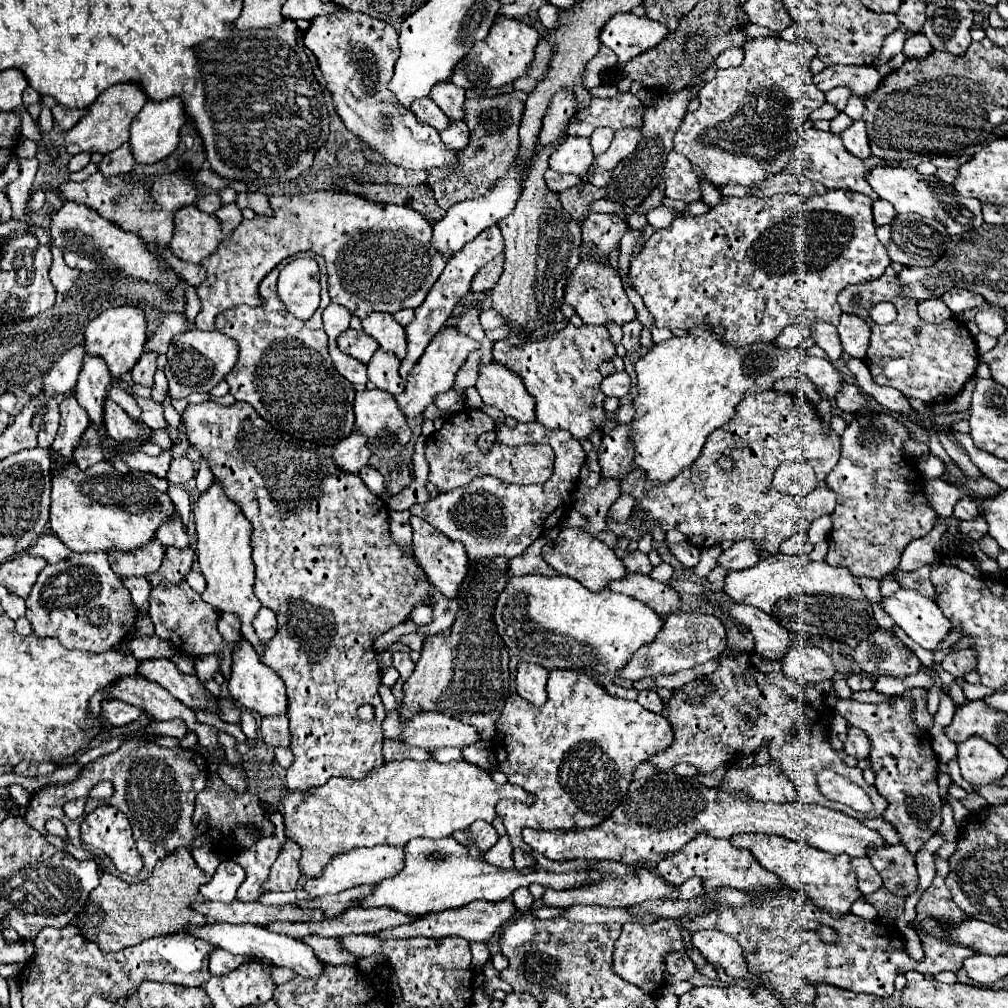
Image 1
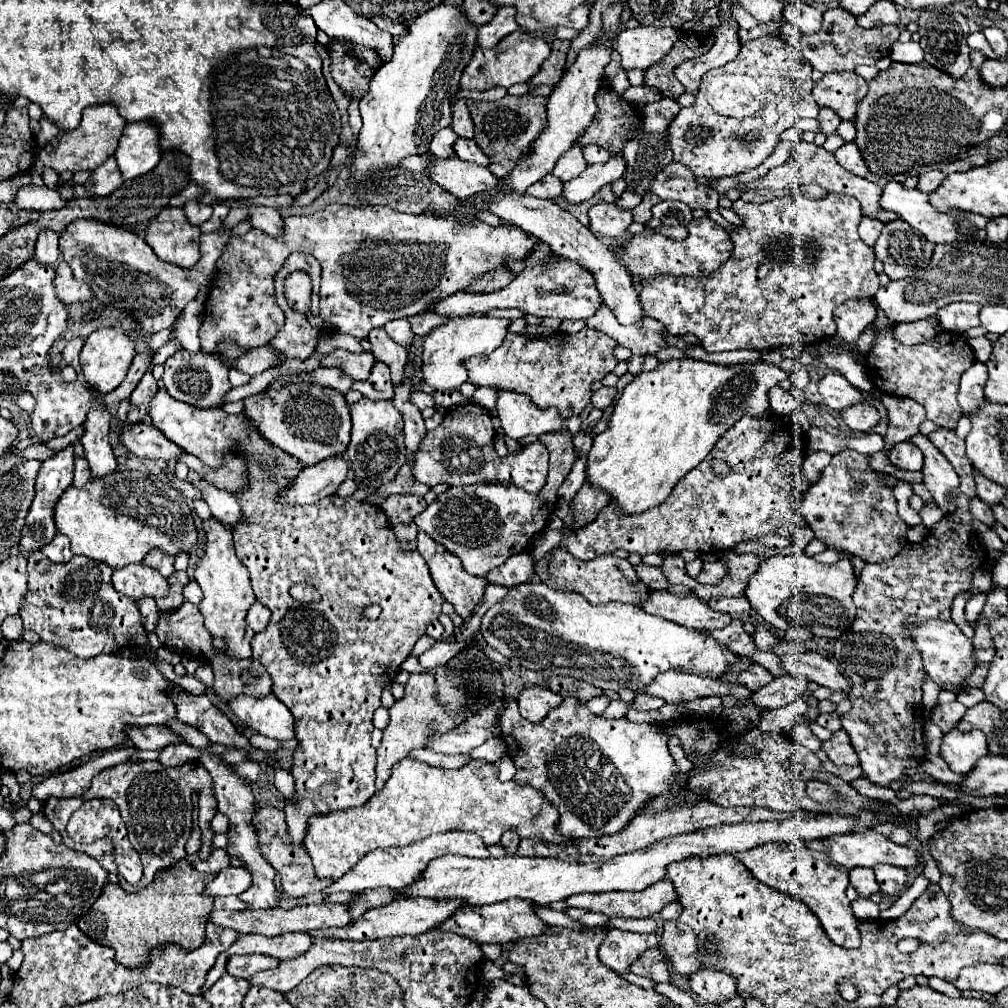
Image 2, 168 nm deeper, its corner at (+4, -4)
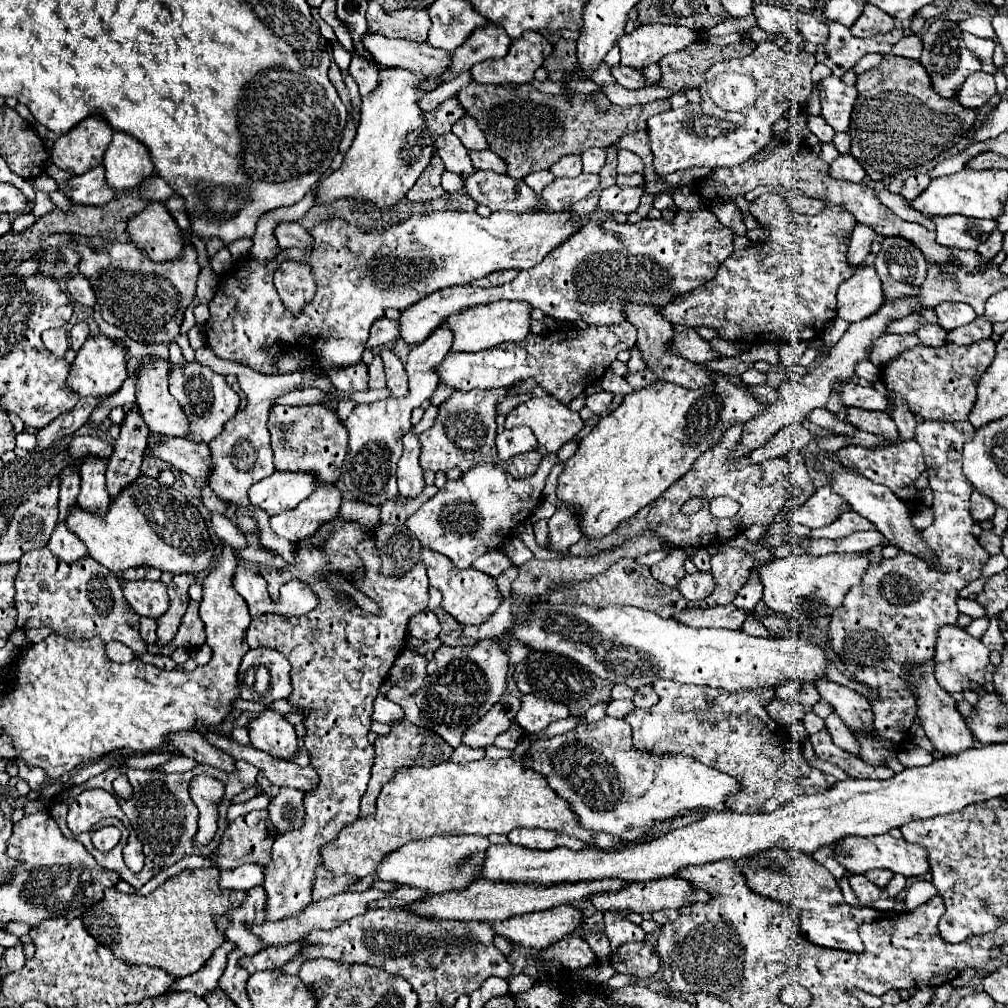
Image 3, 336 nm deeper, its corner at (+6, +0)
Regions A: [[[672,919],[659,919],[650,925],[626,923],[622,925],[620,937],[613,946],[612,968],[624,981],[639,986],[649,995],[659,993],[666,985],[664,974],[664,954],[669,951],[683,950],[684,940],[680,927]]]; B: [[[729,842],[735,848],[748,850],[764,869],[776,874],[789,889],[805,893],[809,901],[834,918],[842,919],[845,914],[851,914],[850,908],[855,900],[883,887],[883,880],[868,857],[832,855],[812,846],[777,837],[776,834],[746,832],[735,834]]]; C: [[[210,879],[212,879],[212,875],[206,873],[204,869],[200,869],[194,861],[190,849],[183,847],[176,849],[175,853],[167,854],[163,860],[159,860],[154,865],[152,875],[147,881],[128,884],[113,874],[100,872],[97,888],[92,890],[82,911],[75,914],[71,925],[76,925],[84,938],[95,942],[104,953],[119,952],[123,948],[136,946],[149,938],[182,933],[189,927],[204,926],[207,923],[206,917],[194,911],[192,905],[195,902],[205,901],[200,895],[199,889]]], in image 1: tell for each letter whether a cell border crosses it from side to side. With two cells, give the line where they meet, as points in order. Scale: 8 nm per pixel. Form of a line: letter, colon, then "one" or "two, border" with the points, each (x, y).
A: one
B: two, border (852, 858), (850, 863), (856, 877), (857, 889), (863, 895)
C: one

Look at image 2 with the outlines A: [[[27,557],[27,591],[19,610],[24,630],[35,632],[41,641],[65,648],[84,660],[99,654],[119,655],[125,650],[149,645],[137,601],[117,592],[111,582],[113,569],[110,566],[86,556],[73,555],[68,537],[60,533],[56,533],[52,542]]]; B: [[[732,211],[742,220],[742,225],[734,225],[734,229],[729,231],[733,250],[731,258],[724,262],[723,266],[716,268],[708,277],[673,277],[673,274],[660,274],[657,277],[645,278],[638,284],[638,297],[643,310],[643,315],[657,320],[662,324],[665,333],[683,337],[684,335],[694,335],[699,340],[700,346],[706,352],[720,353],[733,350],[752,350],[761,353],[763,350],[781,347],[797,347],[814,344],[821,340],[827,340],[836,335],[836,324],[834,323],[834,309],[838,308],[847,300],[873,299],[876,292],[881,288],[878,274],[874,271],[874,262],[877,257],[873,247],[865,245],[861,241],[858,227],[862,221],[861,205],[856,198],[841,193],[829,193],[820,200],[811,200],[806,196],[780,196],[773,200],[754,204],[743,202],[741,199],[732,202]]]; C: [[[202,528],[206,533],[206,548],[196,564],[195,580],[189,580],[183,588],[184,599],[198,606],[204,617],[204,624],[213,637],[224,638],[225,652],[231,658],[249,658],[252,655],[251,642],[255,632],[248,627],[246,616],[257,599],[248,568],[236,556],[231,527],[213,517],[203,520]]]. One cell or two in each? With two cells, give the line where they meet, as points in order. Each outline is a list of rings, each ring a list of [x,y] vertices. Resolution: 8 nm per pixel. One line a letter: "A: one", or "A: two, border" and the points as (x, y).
A: two, border (40, 551), (55, 562), (65, 562), (73, 555)
B: one
C: two, border (195, 578), (202, 595), (198, 604)

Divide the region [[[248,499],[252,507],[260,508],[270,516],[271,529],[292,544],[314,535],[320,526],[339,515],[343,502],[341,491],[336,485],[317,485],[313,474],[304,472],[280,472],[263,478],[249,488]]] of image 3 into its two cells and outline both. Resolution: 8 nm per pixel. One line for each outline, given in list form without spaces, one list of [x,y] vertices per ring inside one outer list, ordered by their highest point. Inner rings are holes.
[[[275,471],[249,488],[248,499],[252,507],[260,508],[271,517],[293,510],[309,498],[316,487],[313,474]]]
[[[317,485],[309,498],[293,510],[271,516],[269,524],[275,534],[296,545],[314,535],[322,524],[334,520],[342,502],[341,491],[336,485]]]

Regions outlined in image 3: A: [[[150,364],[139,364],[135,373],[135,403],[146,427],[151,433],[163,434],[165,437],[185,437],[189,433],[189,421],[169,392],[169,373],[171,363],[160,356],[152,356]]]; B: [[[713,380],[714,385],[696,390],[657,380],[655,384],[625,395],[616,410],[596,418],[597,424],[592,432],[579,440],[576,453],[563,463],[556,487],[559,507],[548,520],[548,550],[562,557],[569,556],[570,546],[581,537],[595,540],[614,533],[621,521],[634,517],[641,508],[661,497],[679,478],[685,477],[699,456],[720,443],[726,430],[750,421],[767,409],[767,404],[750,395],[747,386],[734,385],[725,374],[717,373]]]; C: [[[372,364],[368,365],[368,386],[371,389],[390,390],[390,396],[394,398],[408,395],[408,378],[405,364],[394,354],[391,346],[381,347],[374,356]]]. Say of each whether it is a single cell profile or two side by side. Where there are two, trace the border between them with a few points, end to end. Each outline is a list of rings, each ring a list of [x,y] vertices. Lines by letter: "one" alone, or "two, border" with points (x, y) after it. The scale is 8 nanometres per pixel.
A: one
B: two, border (559, 505), (564, 504), (575, 514), (576, 523), (582, 536)
C: two, border (378, 352), (383, 364), (386, 387)

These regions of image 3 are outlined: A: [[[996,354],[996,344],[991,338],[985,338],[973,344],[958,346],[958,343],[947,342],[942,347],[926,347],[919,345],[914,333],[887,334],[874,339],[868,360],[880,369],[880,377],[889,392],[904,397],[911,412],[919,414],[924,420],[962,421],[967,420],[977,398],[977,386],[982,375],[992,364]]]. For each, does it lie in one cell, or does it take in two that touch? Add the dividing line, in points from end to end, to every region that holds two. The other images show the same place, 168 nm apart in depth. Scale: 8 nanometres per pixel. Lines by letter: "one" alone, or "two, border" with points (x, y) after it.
A: two, border (918, 345), (916, 344), (902, 351), (880, 369)

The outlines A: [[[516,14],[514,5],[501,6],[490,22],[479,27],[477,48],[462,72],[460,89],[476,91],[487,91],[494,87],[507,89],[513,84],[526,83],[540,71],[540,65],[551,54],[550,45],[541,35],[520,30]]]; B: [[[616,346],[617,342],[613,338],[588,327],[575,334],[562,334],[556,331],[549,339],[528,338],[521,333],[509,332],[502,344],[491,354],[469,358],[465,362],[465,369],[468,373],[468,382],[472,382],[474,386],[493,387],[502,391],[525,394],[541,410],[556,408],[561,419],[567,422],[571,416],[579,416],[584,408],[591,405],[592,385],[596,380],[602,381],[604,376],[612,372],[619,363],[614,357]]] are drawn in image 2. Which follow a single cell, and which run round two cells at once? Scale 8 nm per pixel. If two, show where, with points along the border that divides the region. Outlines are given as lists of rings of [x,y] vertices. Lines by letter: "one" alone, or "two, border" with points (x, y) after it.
A: two, border (519, 29), (502, 37), (492, 46), (487, 48), (480, 45), (477, 46)
B: one

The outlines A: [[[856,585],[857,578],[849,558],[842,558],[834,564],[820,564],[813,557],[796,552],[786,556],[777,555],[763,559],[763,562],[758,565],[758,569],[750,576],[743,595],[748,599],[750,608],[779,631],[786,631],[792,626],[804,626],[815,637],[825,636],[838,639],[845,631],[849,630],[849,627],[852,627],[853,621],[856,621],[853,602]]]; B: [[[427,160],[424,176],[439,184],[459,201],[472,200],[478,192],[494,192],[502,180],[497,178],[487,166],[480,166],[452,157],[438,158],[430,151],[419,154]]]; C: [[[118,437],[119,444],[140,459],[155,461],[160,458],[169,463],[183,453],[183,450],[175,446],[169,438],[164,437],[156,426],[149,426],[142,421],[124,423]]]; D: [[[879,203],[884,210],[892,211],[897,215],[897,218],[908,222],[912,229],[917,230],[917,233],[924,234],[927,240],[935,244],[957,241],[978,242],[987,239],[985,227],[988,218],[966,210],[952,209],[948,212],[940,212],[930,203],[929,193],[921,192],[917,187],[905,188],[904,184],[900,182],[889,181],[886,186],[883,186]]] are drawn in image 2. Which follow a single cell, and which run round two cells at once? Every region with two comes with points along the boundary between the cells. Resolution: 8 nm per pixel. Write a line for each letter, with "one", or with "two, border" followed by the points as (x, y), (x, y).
A: one
B: one
C: one
D: one

